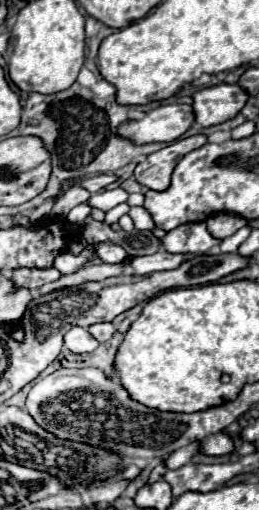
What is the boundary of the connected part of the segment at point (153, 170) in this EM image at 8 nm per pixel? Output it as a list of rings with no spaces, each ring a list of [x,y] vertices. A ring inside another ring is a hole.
[[[196,134],[196,136],[190,136],[190,138],[178,140],[178,142],[166,146],[162,150],[146,156],[146,160],[136,166],[134,178],[142,186],[146,186],[154,192],[164,192],[164,190],[170,188],[170,176],[172,176],[178,160],[184,154],[204,146],[206,142],[208,142],[208,138],[204,134]]]

